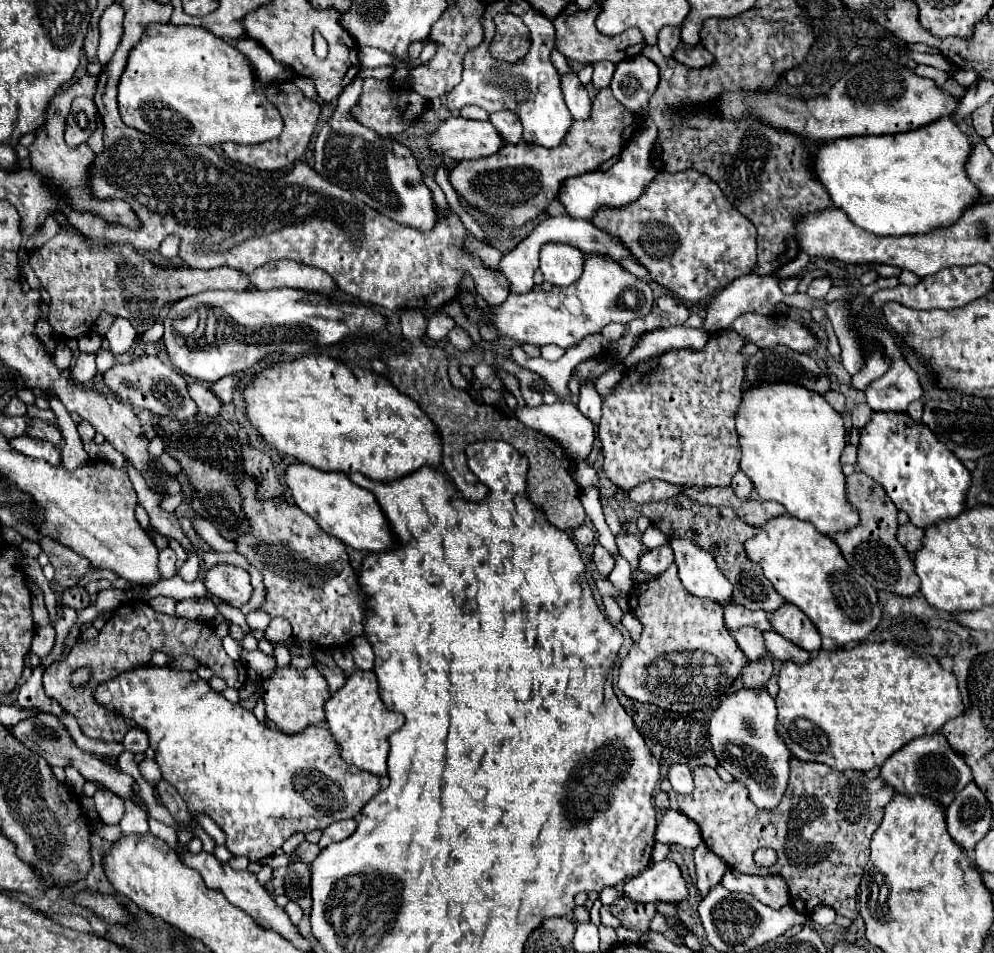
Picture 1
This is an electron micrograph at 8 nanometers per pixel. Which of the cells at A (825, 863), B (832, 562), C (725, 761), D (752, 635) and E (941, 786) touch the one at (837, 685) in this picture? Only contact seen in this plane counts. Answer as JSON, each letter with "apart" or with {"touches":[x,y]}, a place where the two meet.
{"A":{"touches":[828,765]},"B":{"touches":[853,644]},"C":{"touches":[777,732]},"D":"apart","E":{"touches":[906,744]}}

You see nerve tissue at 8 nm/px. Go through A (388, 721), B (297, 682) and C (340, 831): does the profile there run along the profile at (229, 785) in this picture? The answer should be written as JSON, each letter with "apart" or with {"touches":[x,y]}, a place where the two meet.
{"A":{"touches":[344,758]},"B":{"touches":[297,732]},"C":{"touches":[339,820]}}

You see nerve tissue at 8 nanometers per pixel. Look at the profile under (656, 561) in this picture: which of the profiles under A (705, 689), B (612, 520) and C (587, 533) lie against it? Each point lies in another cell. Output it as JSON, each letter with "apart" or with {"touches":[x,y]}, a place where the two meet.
{"A":{"touches":[664,571]},"B":"apart","C":"apart"}

